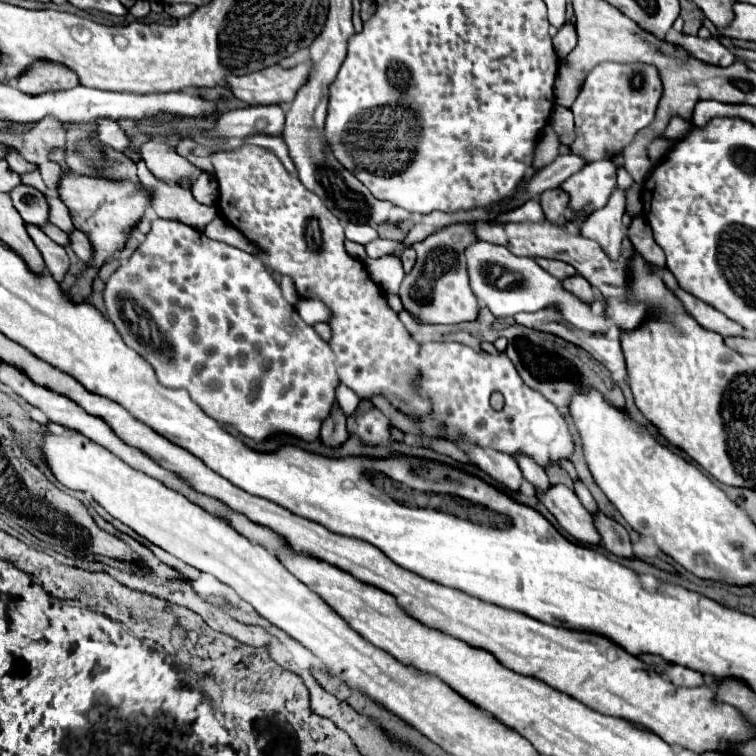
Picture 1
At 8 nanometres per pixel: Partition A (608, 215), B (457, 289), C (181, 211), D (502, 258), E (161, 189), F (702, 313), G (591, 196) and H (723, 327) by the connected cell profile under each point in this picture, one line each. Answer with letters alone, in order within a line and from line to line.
A
B
C E
D
F H
G

